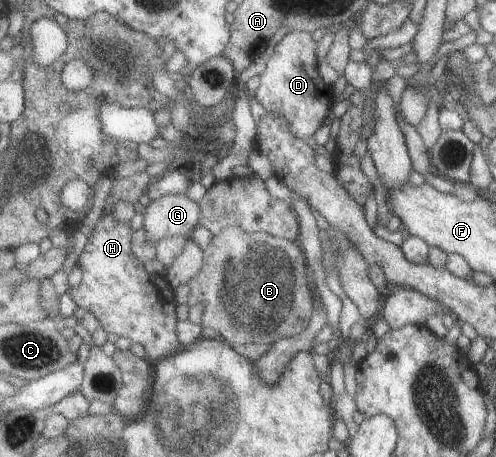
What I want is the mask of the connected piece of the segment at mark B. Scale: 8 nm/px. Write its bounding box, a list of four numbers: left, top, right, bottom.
[189,227,316,344]

